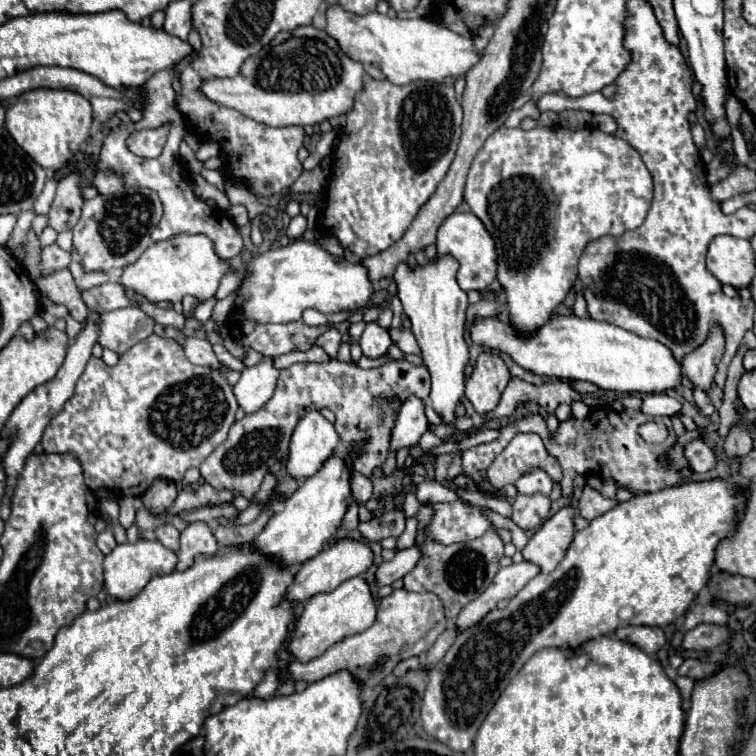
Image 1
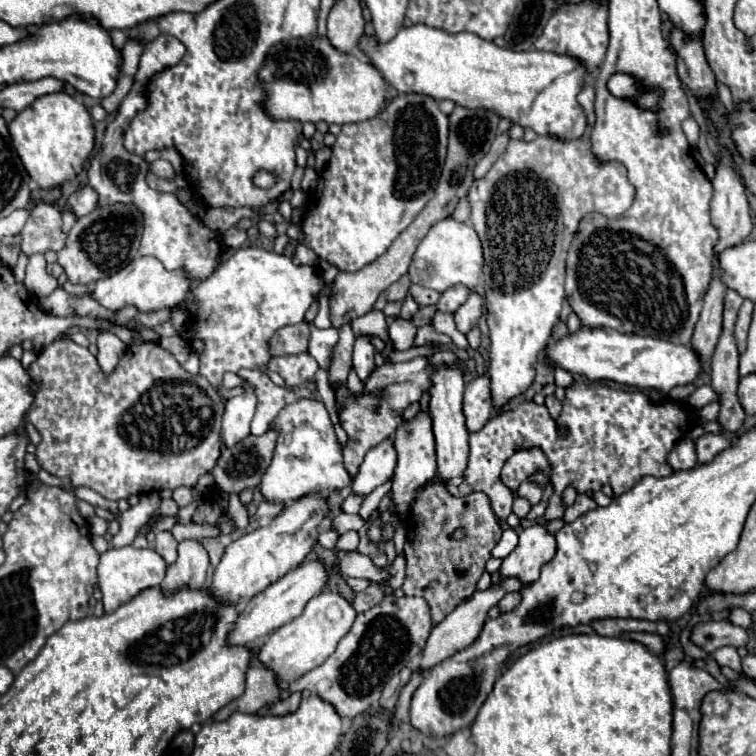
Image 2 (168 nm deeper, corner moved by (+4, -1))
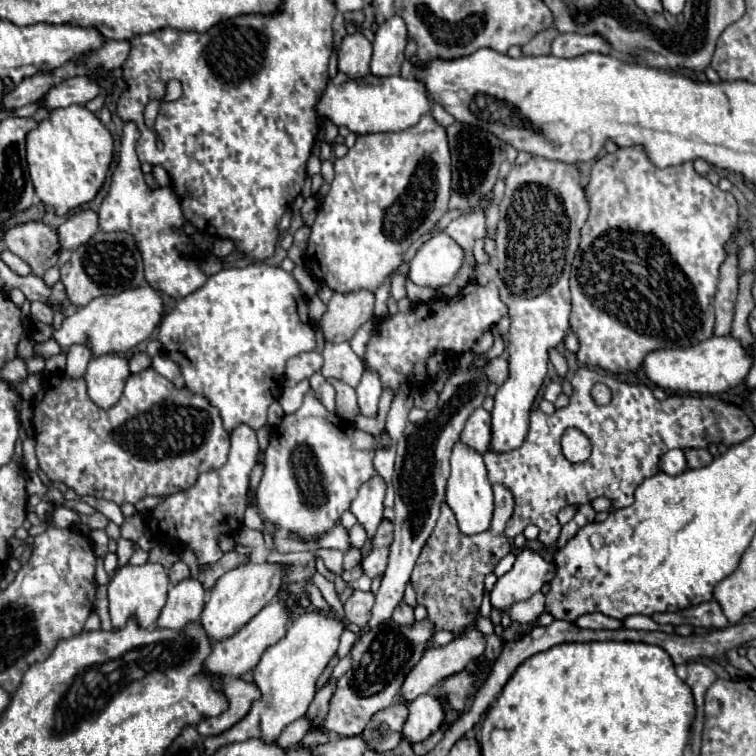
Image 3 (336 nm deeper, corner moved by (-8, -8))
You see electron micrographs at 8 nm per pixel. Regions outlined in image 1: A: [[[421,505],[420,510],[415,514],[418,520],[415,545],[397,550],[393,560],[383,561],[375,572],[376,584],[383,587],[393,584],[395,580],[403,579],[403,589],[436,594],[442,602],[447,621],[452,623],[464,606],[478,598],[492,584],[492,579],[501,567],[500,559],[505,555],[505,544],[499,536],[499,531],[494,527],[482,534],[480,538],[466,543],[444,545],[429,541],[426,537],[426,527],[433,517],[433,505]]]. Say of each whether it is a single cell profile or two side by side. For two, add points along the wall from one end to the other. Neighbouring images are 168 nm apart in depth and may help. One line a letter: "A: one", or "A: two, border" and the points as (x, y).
A: two, border (416, 544), (420, 551), (418, 561), (402, 578)

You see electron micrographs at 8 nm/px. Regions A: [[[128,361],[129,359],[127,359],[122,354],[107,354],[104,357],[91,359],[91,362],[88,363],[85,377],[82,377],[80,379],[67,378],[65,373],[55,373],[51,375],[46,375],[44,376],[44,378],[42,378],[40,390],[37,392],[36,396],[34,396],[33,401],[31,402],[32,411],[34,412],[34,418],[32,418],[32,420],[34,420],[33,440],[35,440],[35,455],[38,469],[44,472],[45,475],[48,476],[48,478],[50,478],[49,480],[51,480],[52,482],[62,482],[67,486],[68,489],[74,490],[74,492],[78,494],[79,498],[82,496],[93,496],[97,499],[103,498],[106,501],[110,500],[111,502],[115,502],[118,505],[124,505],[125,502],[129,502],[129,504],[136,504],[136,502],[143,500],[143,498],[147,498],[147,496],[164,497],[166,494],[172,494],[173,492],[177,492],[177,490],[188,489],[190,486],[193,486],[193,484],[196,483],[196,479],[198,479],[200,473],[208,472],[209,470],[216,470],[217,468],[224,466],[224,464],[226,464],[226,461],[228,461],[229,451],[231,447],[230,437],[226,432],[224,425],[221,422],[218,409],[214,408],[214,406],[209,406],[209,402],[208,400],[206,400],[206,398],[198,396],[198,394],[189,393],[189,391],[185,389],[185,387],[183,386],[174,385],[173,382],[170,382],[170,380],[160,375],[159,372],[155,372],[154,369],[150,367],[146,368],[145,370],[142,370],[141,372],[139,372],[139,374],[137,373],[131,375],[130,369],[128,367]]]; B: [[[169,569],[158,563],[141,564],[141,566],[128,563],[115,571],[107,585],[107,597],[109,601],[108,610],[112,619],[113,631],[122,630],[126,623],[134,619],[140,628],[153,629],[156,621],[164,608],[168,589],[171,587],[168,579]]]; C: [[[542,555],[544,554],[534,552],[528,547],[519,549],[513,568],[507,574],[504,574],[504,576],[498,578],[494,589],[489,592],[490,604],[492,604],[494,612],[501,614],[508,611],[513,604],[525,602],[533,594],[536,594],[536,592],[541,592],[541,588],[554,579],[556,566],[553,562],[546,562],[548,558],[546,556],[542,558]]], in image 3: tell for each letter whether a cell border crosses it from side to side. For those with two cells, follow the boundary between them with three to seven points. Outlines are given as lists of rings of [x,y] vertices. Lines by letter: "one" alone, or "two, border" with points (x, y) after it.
A: two, border (131, 375), (124, 382), (120, 397), (107, 409), (99, 407), (87, 395), (85, 377)
B: one
C: one

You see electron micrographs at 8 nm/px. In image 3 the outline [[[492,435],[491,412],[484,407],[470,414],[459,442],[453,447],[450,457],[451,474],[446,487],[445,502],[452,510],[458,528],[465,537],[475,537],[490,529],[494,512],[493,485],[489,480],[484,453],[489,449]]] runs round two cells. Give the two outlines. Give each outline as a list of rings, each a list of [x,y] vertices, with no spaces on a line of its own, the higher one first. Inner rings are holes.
[[[480,407],[470,414],[459,441],[469,446],[469,449],[476,450],[477,454],[484,455],[489,449],[491,435],[491,412]]]
[[[462,442],[453,447],[450,457],[451,474],[446,487],[445,502],[452,510],[458,528],[465,537],[475,537],[490,529],[494,512],[493,485],[489,480],[483,455]]]

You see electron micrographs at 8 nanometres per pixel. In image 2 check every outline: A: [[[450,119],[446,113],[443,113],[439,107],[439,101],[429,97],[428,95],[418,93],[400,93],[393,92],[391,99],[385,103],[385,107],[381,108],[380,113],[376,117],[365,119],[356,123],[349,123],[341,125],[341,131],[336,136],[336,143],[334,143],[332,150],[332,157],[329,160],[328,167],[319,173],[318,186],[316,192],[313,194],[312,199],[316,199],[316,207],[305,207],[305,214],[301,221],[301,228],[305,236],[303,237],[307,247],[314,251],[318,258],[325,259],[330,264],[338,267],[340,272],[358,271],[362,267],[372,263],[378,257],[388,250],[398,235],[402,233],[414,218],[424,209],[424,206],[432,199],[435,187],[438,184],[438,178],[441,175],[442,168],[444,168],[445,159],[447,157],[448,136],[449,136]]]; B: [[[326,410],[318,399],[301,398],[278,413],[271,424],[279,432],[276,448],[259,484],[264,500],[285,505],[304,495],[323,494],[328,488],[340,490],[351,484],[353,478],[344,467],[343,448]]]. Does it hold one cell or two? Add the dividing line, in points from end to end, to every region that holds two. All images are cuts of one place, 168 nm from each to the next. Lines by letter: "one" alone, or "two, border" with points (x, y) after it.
A: one
B: one

